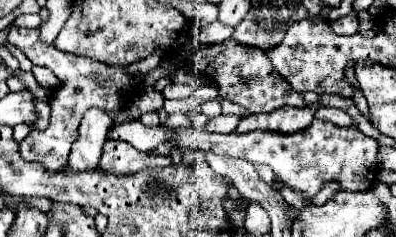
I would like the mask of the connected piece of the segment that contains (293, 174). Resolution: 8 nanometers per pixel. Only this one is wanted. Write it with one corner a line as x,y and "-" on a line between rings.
314,119
310,127
292,135
270,133
270,131
248,131
248,133
230,133
230,135
208,135
194,127
182,127
174,137
170,137
174,145
186,145
190,149
202,149
206,153
226,155
226,157
240,157
250,163
264,163
272,167
274,175
280,177
288,187
302,191
306,197
314,197
320,191
322,181
336,179
342,183
346,191
364,191
370,189
376,173
380,171
378,165
378,141
364,135
358,127
340,127
330,121

